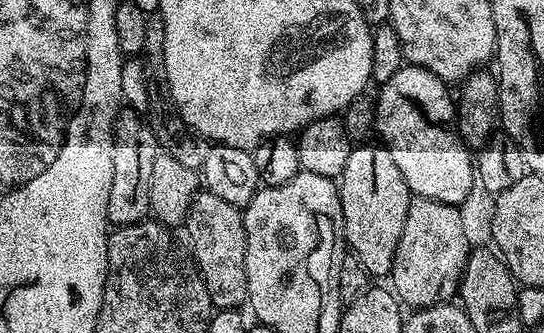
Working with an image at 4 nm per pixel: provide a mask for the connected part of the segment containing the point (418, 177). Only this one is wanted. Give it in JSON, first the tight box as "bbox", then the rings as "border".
{"bbox":[375,64,478,207],"border":[[[404,64],[400,67],[394,76],[391,76],[390,80],[386,80],[379,87],[380,95],[375,95],[375,107],[376,107],[376,122],[375,122],[375,133],[380,138],[379,141],[384,145],[385,148],[390,152],[390,156],[394,156],[394,164],[398,164],[398,172],[402,172],[402,176],[406,180],[409,190],[412,191],[413,195],[417,198],[429,198],[430,200],[438,200],[442,204],[450,204],[454,207],[459,207],[460,202],[464,202],[472,194],[472,182],[477,181],[478,174],[474,169],[474,162],[472,166],[472,158],[474,158],[473,151],[469,150],[467,146],[464,145],[463,140],[460,138],[459,132],[456,130],[456,108],[457,103],[454,101],[453,95],[452,98],[448,95],[449,87],[445,84],[444,81],[434,72],[430,72],[426,68],[421,66],[413,66],[411,64]]]}

